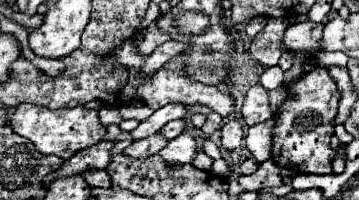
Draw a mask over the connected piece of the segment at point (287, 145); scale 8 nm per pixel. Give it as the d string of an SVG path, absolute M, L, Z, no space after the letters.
M314 67L312 71L302 75L296 83L290 83L286 93L288 95L286 95L284 103L274 113L276 125L272 129L272 141L274 141L272 143L272 161L278 167L288 167L296 173L318 173L318 175L332 173L332 159L334 159L336 151L330 147L330 137L334 135L334 119L336 119L338 101L340 101L340 93L336 89L334 79L328 75L328 69Z

